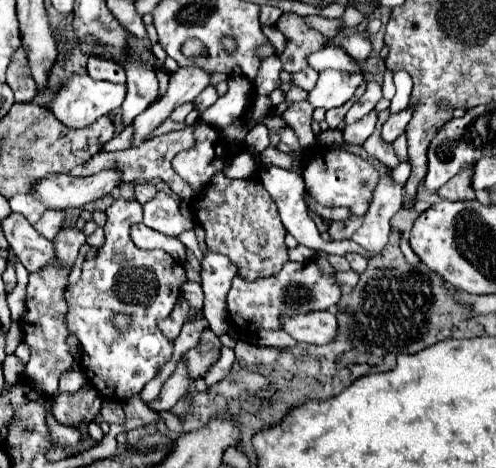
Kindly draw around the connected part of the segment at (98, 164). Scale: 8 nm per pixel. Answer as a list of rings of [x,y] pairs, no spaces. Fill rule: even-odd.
[[[183,126],[181,130],[177,132],[167,132],[163,136],[155,136],[147,142],[143,142],[141,146],[135,146],[135,148],[129,148],[129,150],[121,150],[121,152],[99,152],[95,154],[89,162],[77,166],[75,170],[69,170],[67,174],[69,176],[91,176],[95,174],[97,170],[103,170],[103,168],[109,168],[109,166],[119,166],[121,174],[123,174],[123,182],[151,182],[151,180],[163,180],[169,184],[171,192],[175,196],[179,196],[181,200],[185,202],[191,202],[195,200],[197,192],[187,184],[187,182],[181,182],[181,178],[175,174],[175,170],[171,168],[171,160],[177,152],[185,150],[185,148],[191,148],[195,144],[195,136],[193,136],[193,126]]]

